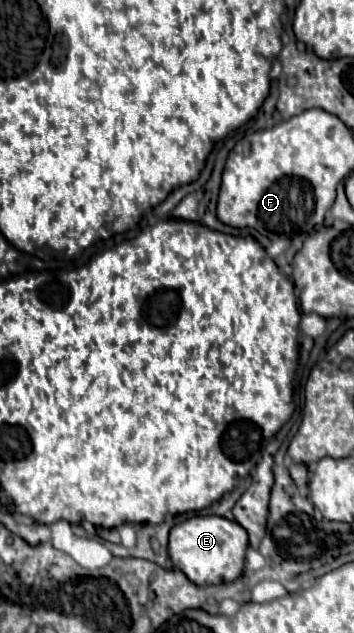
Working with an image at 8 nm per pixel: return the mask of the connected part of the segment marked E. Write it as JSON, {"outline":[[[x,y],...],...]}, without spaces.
{"outline":[[[192,516],[170,530],[170,560],[176,570],[184,572],[196,586],[216,586],[234,582],[244,568],[244,554],[248,546],[246,530],[226,518]]]}

